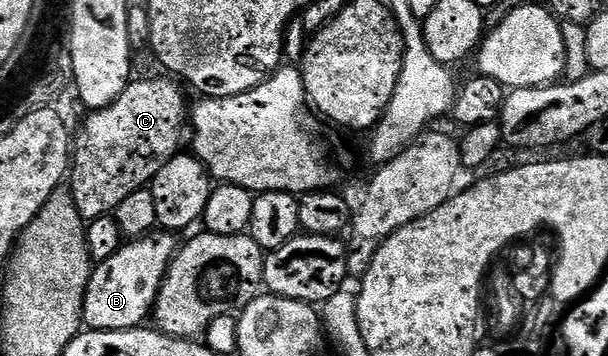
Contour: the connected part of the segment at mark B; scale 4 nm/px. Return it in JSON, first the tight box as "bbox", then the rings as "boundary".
{"bbox":[82,231,180,329],"boundary":[[[151,231],[144,237],[123,244],[110,261],[101,262],[91,272],[86,302],[82,308],[85,324],[90,329],[136,329],[154,312],[158,292],[166,272],[180,248],[175,234],[170,231]]]}

